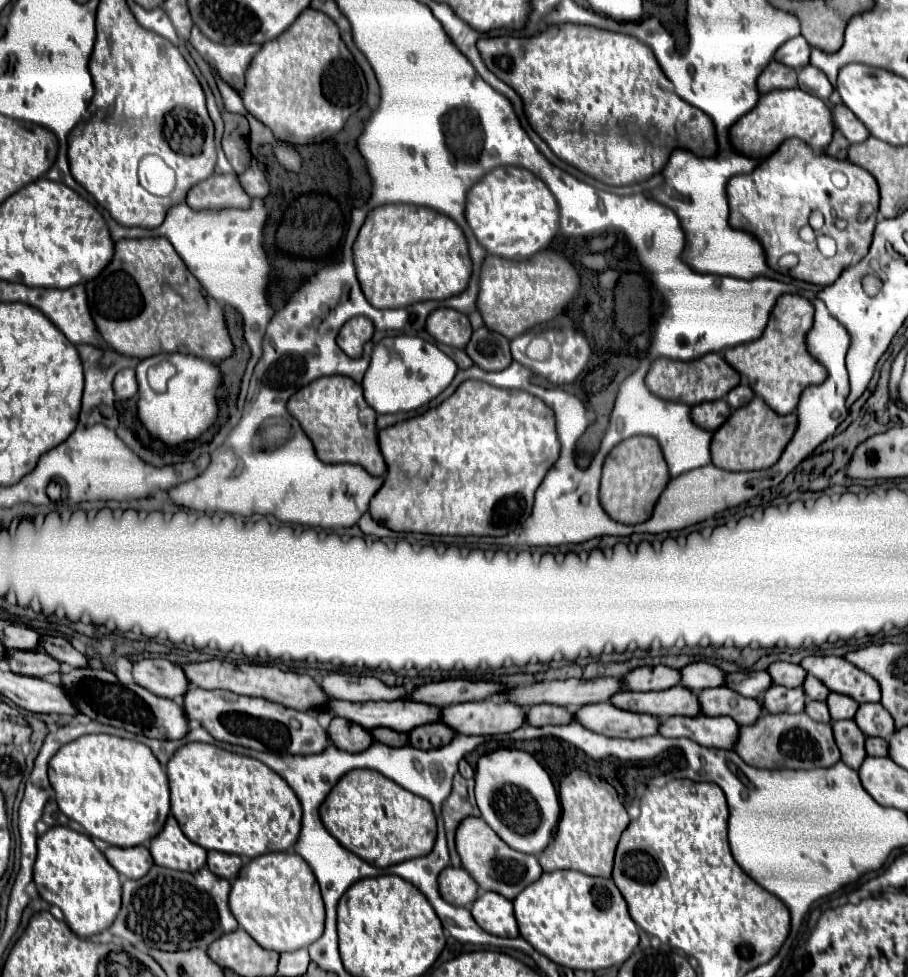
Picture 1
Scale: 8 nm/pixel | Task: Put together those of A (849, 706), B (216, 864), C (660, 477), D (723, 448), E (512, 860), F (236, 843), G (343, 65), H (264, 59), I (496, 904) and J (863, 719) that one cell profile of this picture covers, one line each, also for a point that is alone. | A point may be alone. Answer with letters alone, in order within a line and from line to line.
A
B
C
D
E
F
G H
I
J

